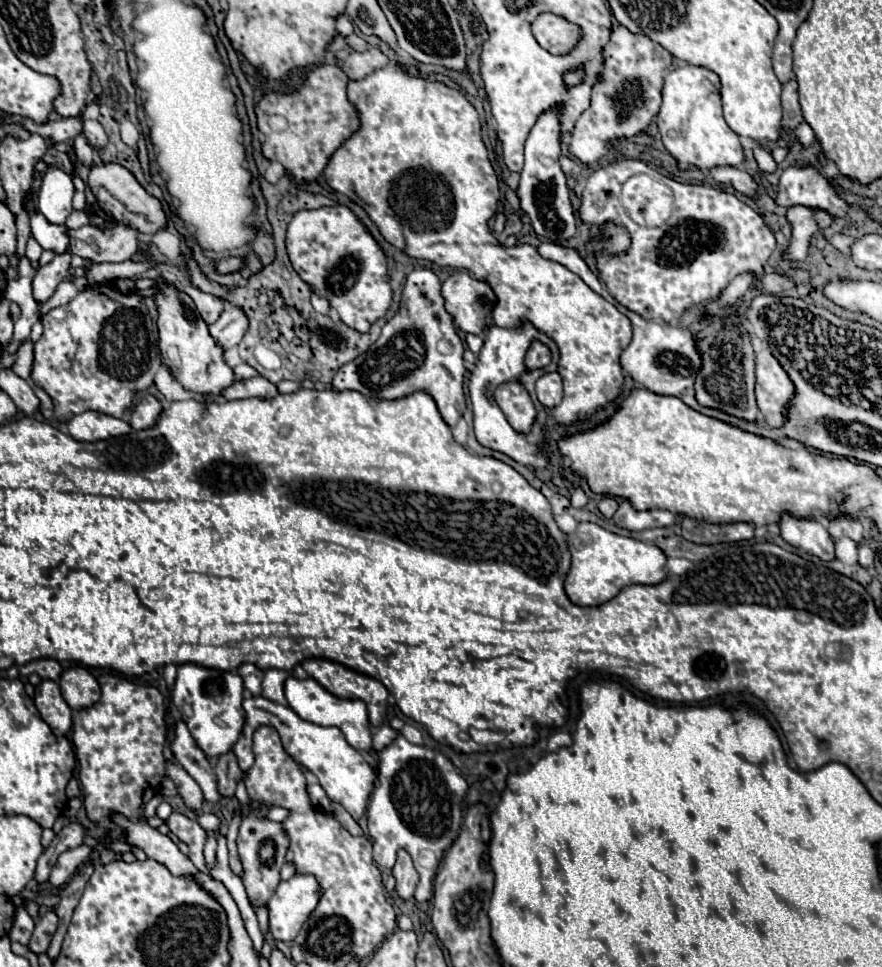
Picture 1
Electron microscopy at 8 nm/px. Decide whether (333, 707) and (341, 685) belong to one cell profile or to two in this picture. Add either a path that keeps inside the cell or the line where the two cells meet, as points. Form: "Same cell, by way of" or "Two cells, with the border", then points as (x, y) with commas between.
Two cells, with the border (307, 677), (314, 678), (327, 692), (339, 698), (362, 700), (366, 704), (370, 727), (373, 730)

